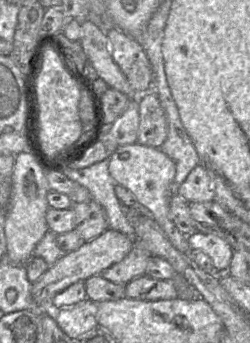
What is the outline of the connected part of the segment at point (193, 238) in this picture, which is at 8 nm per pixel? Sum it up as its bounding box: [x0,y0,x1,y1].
[187,232,234,273]

